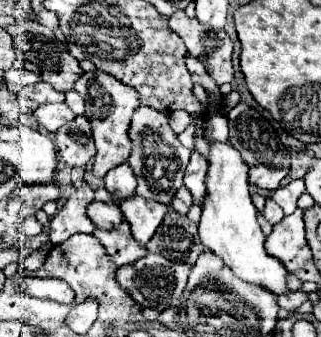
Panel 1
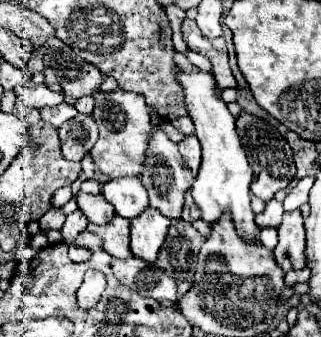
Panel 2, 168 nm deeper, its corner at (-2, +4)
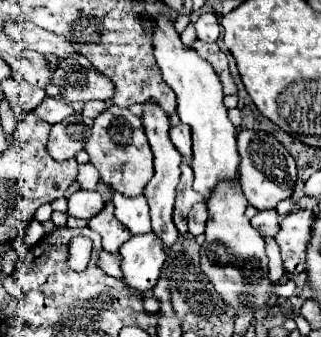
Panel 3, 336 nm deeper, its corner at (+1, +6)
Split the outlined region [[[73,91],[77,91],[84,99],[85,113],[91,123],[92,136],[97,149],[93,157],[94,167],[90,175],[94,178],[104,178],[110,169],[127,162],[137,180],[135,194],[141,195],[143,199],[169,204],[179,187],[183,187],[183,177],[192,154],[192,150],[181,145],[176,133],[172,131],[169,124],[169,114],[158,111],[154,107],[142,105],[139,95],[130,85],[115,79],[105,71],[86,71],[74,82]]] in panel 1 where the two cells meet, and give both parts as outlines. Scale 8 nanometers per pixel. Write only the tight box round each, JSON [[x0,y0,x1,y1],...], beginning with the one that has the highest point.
[[73,71,141,178],[127,104,192,205]]

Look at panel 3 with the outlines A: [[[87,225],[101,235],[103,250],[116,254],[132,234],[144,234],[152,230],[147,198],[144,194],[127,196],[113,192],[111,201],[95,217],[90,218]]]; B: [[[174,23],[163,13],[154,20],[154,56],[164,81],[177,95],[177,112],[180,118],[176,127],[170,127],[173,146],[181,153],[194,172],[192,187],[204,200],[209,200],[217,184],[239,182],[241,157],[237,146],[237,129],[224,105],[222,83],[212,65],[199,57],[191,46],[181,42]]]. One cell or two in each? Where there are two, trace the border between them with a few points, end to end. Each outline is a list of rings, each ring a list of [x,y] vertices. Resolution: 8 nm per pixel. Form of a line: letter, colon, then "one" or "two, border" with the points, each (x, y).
A: two, border (109, 203), (113, 206), (113, 215), (131, 234)
B: two, border (179, 122), (185, 123), (191, 132), (191, 158), (189, 162)

